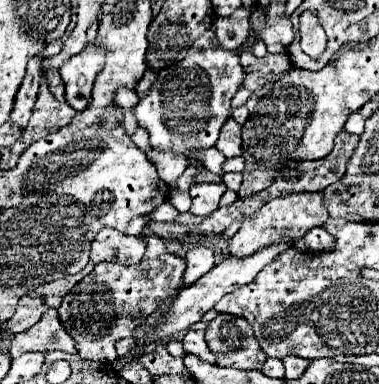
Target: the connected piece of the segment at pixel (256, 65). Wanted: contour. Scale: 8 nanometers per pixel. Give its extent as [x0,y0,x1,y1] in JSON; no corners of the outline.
[232,52,291,108]

